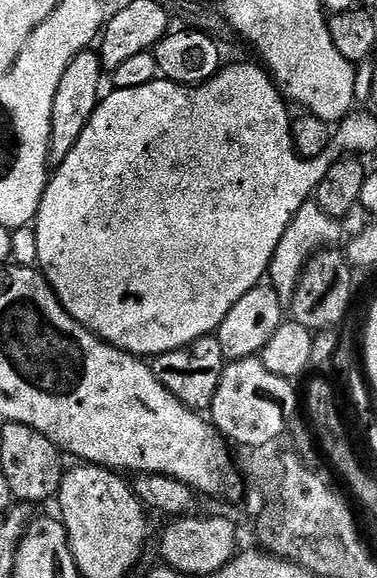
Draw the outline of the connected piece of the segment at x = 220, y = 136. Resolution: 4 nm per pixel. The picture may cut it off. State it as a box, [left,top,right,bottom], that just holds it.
[34,64,317,358]

